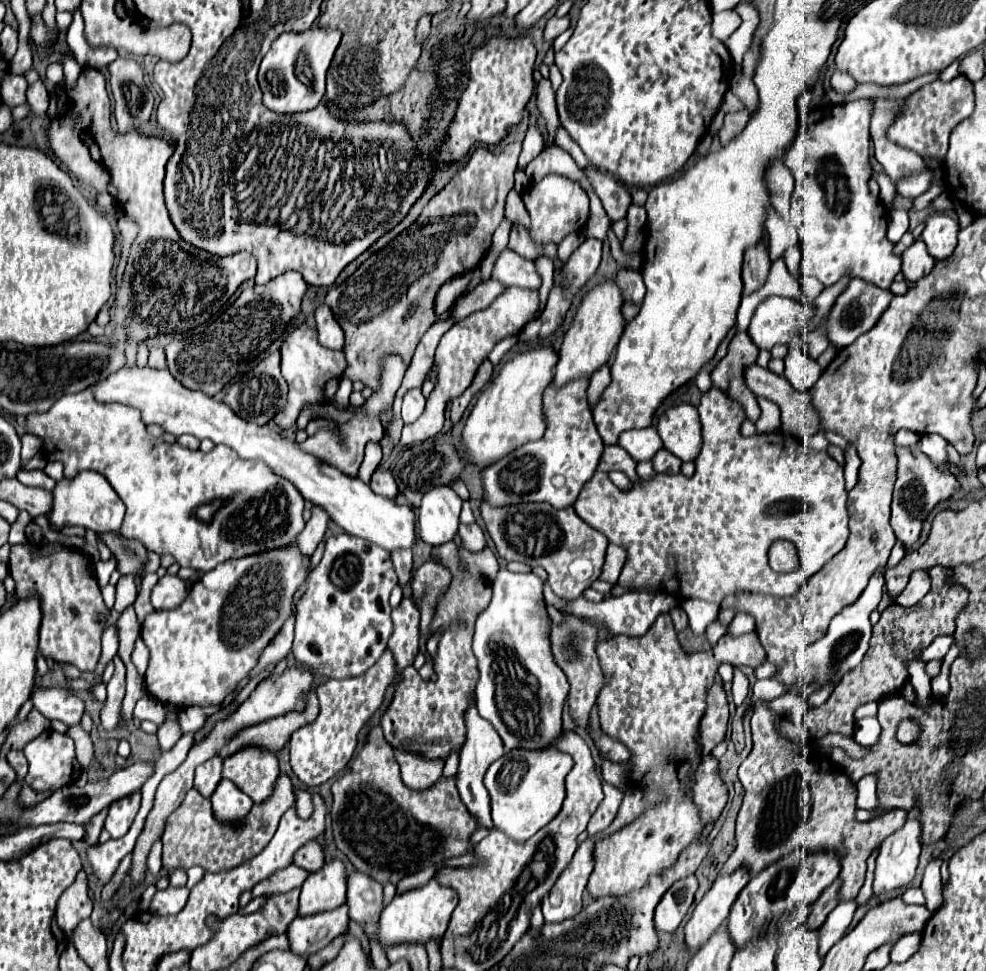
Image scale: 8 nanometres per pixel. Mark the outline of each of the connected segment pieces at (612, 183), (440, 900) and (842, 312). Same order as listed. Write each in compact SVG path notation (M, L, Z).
M586 167L582 169L584 175L588 177L594 193L600 197L608 217L610 217L611 226L618 219L624 219L626 217L626 211L632 203L630 199L630 193L626 191L626 187L622 183L618 183L614 177L602 173L598 167Z
M430 879L420 889L412 889L412 891L406 891L402 895L396 895L392 899L392 903L388 907L384 907L380 921L378 921L380 945L386 949L386 947L394 947L394 945L404 945L404 943L426 945L432 939L440 941L446 927L448 927L448 921L450 921L450 915L452 915L456 903L458 903L456 891L438 885L438 881L434 881L434 879Z
M852 279L850 285L844 289L844 293L836 299L830 317L828 317L828 337L830 343L836 347L846 347L850 343L854 343L854 339L866 331L870 331L876 321L880 319L880 315L886 311L886 307L890 305L890 301L894 299L892 291L888 289L880 289L874 283L868 283L864 279Z

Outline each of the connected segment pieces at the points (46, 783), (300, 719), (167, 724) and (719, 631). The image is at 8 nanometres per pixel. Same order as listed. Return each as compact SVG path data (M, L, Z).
M50 729L44 731L42 735L38 735L36 739L32 739L24 747L24 755L26 755L28 765L30 765L28 775L26 775L24 781L34 791L50 791L50 789L58 789L58 787L70 785L82 773L82 767L76 761L76 753L74 753L74 741L66 733L56 733L56 731L50 731Z
M310 691L306 695L304 711L290 711L286 715L264 721L260 725L242 729L218 755L222 757L226 751L238 751L238 747L246 747L246 745L254 745L254 743L262 743L262 747L266 747L268 751L274 753L284 747L284 743L288 741L288 737L292 735L294 729L314 721L316 713L318 713L318 701L314 701L314 693Z
M177 720L165 721L157 731L160 747L162 747L164 751L170 750L177 743L182 734Z
M714 621L714 623L710 623L708 629L706 629L706 639L710 641L710 645L716 645L718 639L720 639L724 633L726 633L726 627L720 625L720 621Z

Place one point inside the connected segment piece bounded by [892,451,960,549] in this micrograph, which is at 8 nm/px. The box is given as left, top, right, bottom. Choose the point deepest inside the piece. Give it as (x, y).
(920, 486)

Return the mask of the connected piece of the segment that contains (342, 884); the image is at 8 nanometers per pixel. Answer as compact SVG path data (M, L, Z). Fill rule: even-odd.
M334 859L320 871L310 873L300 891L298 915L308 917L324 911L334 911L346 903L346 869L344 863Z

